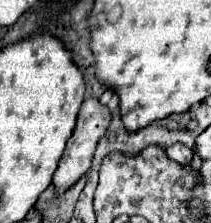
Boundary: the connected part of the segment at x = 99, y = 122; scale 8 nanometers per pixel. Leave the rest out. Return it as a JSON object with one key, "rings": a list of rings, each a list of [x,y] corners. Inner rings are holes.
{"rings":[[[86,100],[82,104],[74,134],[70,136],[54,172],[52,184],[58,196],[72,188],[90,170],[94,148],[98,146],[98,140],[102,138],[102,132],[106,132],[108,124],[110,112],[106,106],[102,106],[98,100]]]}

